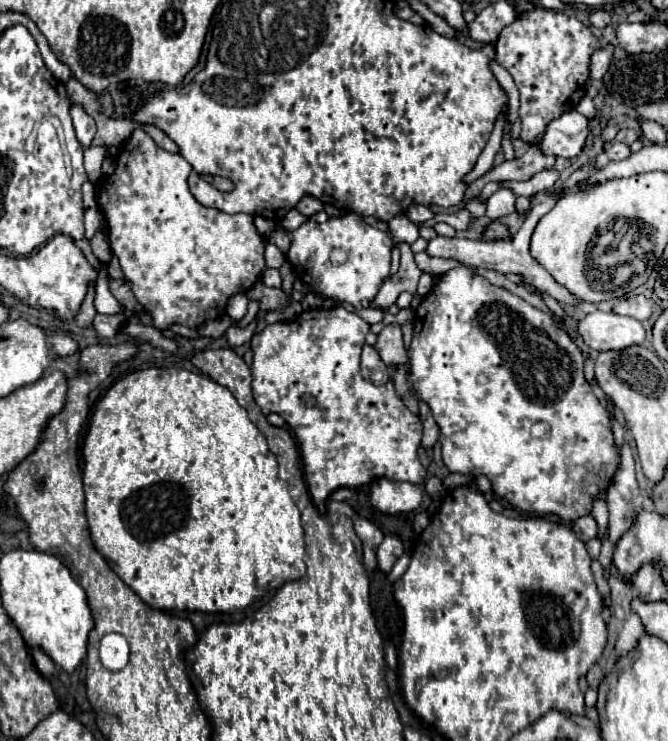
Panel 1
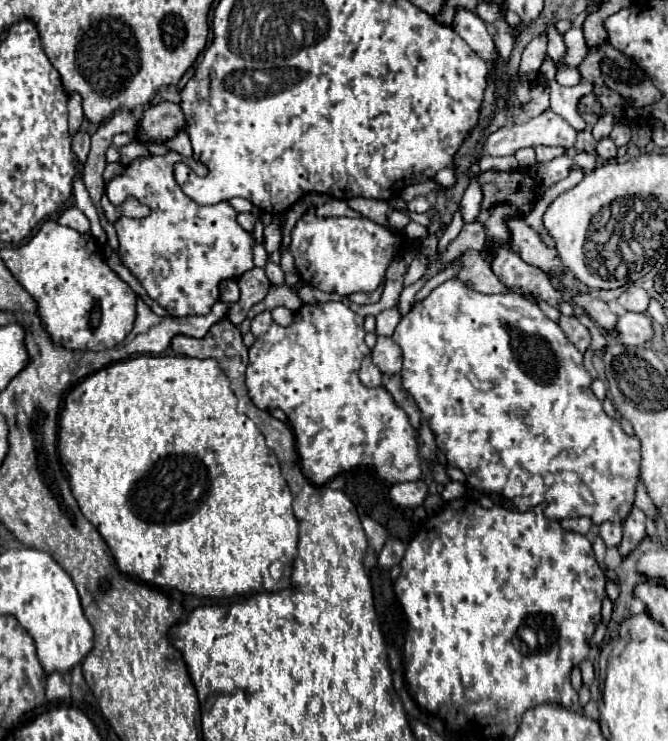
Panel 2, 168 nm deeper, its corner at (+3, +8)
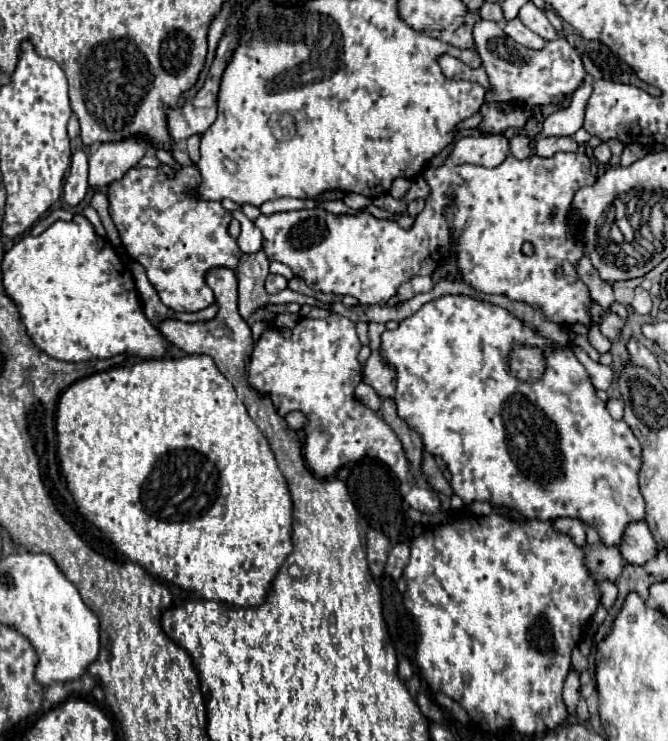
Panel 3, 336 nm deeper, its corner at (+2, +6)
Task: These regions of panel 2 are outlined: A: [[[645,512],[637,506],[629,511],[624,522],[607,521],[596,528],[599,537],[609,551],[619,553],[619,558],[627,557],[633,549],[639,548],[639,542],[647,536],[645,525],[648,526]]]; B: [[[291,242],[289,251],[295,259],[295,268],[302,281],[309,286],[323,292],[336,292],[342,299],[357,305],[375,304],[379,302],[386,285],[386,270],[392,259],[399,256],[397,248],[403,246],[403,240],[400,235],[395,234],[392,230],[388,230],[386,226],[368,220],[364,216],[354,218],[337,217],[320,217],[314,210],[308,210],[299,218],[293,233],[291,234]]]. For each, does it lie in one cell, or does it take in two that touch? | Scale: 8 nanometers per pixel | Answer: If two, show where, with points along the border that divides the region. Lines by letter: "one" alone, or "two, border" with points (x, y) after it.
A: two, border (622, 523), (621, 541), (615, 550)
B: two, border (385, 281), (370, 291), (351, 293), (346, 299)

